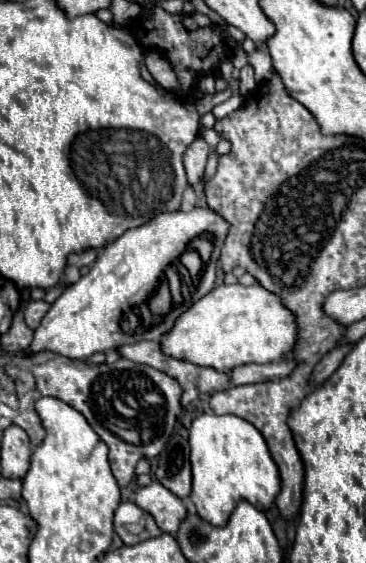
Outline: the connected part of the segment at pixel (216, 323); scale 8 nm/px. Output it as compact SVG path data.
M259 282L251 286L221 284L193 304L165 334L161 348L165 354L215 370L231 370L241 364L267 364L289 356L299 342L297 316L283 300L265 290Z

